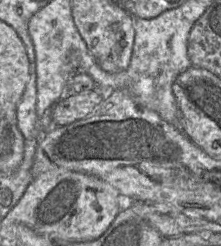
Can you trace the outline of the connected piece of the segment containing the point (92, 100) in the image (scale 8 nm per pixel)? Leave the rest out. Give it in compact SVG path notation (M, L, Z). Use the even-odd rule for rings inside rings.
M98 89L63 97L52 108L53 122L65 126L82 120L91 115L102 100L103 97Z

